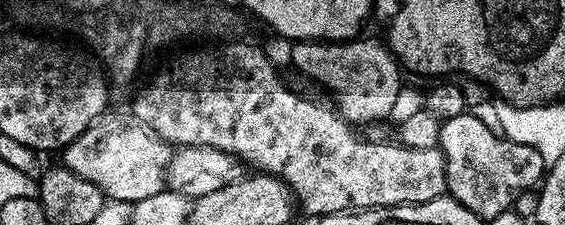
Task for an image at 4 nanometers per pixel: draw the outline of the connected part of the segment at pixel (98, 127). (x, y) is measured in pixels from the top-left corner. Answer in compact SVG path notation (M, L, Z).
M109 114L66 145L63 155L64 167L70 168L76 176L94 184L110 201L126 200L126 205L132 206L163 191L171 148L132 115Z

